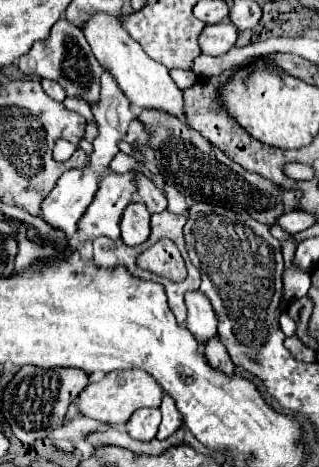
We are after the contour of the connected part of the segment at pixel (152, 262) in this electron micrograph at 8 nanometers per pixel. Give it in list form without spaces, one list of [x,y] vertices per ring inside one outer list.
[[[167,238],[159,240],[151,248],[147,248],[143,254],[139,254],[137,266],[141,266],[143,270],[149,270],[153,274],[159,274],[163,278],[169,278],[173,282],[181,282],[187,276],[185,262],[183,262],[177,246]]]

